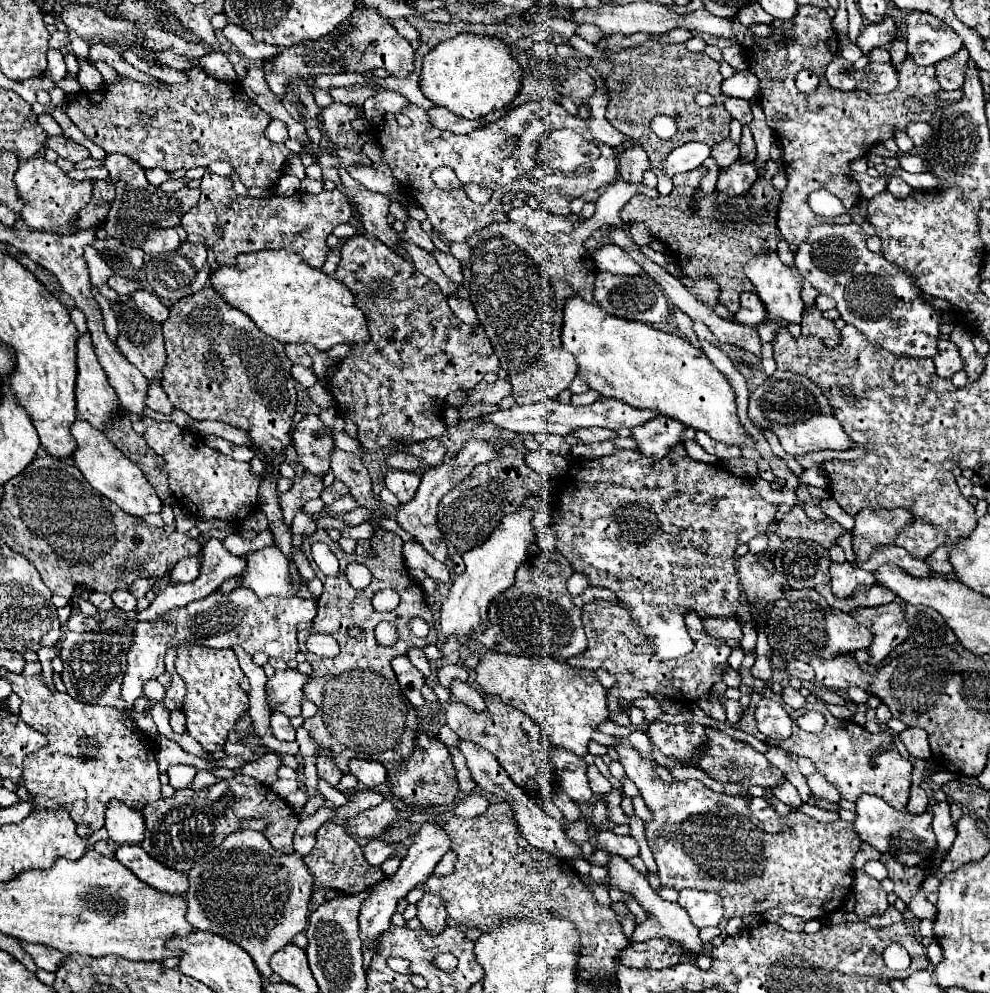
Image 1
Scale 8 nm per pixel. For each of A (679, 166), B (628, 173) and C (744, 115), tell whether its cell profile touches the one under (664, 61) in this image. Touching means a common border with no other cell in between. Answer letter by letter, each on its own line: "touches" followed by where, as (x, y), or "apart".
A: touches (690, 141)
B: touches (646, 154)
C: touches (728, 111)

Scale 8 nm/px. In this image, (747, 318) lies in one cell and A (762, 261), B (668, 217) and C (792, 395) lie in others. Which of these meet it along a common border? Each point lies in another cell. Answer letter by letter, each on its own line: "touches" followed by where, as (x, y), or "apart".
A: touches (761, 303)
B: touches (739, 299)
C: apart

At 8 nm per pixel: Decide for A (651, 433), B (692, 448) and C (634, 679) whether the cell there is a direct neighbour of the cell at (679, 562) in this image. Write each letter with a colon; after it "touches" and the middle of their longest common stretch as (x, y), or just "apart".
A: touches (655, 460)
B: touches (694, 458)
C: touches (653, 640)

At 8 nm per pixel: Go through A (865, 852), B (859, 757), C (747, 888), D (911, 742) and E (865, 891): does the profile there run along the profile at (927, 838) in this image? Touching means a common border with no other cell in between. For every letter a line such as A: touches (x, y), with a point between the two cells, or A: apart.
A: touches (872, 846)
B: touches (881, 799)
C: touches (856, 832)
D: apart
E: apart

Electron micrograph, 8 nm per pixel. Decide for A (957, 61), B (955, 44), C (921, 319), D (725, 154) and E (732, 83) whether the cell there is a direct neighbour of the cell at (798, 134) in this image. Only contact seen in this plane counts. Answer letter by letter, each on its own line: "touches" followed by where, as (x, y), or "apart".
A: touches (937, 78)
B: touches (919, 64)
C: touches (823, 224)
D: apart
E: touches (757, 79)

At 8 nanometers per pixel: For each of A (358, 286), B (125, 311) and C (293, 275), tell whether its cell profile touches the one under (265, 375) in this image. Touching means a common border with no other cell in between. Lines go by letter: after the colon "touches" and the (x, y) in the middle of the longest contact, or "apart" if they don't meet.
A: apart
B: touches (164, 347)
C: touches (244, 314)

